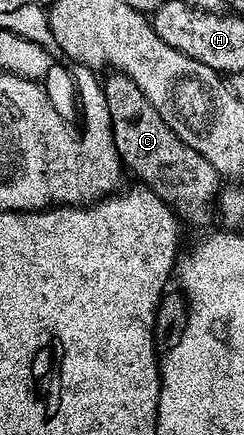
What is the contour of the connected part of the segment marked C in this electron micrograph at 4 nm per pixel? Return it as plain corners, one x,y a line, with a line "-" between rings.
112,72
109,80
103,81
106,106
110,110
112,133
116,149
122,157
122,164
137,176
143,187
158,194
167,204
171,204
176,214
185,221
193,220
196,224
204,224
214,212
214,198
222,191
222,177
198,150
190,150
170,126
154,110
142,90
129,76
120,72

